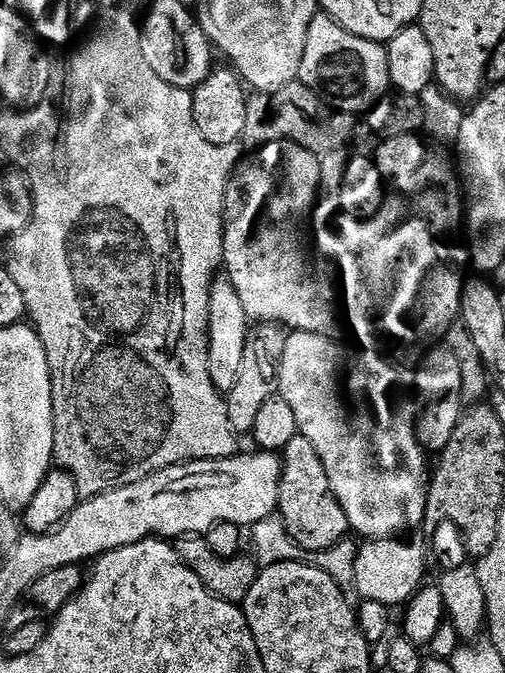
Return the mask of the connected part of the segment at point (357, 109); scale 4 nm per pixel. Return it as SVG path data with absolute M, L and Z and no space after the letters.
M318 14L310 22L310 30L306 34L306 50L302 54L302 66L298 79L301 84L310 86L314 94L321 96L330 107L337 108L339 112L361 114L360 112L365 111L364 113L367 113L385 99L390 88L388 49L381 41L358 38L358 34L350 34L350 30L346 30L331 16Z

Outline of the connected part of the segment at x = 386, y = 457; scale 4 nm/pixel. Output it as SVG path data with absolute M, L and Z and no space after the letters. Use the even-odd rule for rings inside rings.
M293 331L288 336L286 350L282 350L278 395L286 398L286 403L294 409L294 418L298 418L298 426L300 427L299 435L310 438L310 443L314 445L314 450L318 450L318 458L322 458L322 462L326 466L326 478L330 478L330 490L334 494L334 498L338 498L342 510L346 510L349 529L357 537L364 536L360 538L367 538L368 540L387 540L399 537L401 534L411 533L408 532L411 528L419 529L424 522L430 483L430 464L428 468L429 457L420 444L420 440L416 437L418 408L414 403L414 388L410 383L409 373L407 376L402 369L395 368L388 360L383 360L379 356L381 354L379 351L364 350L361 351L361 356L348 357L346 353L340 352L339 346L336 344L339 343L335 339L326 336Z

